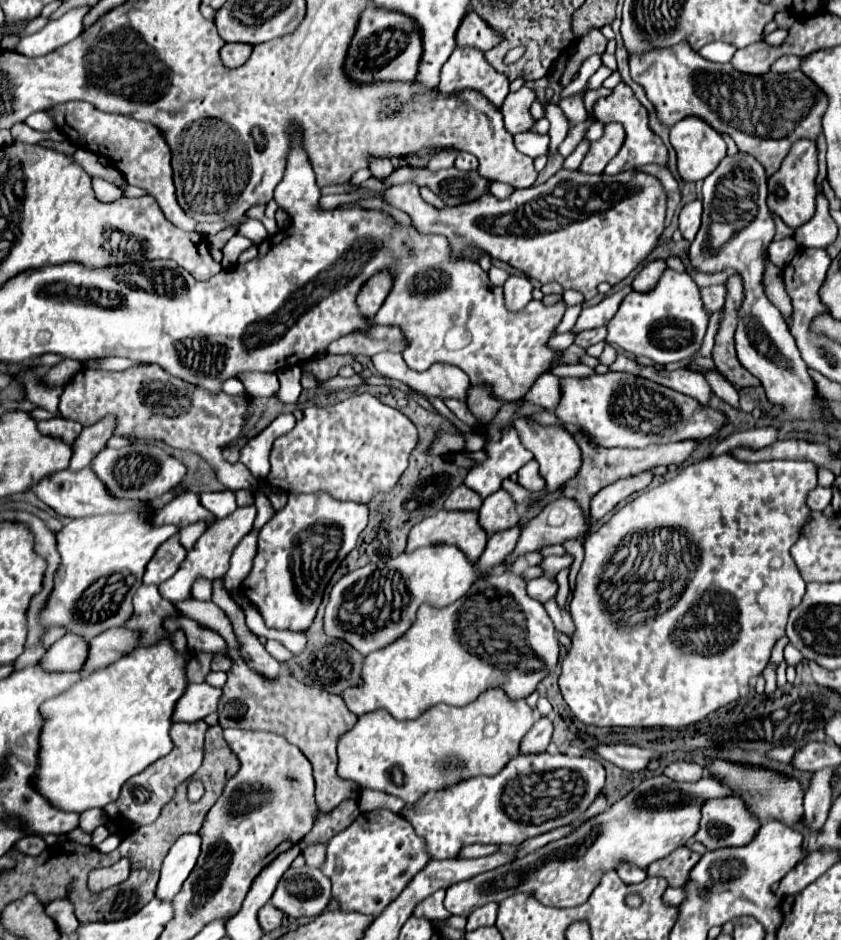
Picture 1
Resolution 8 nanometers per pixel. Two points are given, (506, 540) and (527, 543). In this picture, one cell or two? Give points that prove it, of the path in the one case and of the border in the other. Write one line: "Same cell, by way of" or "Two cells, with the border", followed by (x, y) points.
Two cells, with the border (501, 567), (501, 564), (506, 560), (506, 557), (509, 557), (509, 554), (512, 553), (514, 547), (516, 547), (516, 545), (518, 544), (525, 523)

